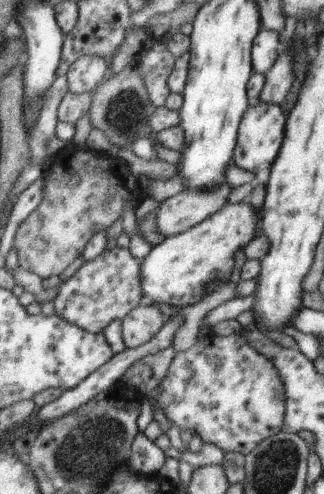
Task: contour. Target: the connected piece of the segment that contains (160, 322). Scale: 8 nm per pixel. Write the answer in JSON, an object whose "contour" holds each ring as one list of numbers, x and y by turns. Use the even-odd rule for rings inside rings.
{"contour":[[145,303,132,311,123,320,123,340,125,350,137,349,151,343,166,326,165,315,161,314,160,307,153,303]]}

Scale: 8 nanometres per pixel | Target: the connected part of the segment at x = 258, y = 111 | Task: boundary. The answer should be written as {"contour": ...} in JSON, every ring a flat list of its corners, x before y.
{"contour":[[260,102,258,106,252,104,240,127,239,144,235,150,234,162,238,166,255,173,266,168,266,162,268,162,268,168,270,168,276,162,278,152,284,144,286,122,288,122,288,116,286,116,282,106,278,106,278,104,272,106,272,104,266,104,266,102]]}

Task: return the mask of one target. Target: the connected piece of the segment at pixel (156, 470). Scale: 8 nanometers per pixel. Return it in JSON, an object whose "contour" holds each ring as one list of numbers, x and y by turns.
{"contour":[[144,432,139,434,133,444,132,468,144,475,159,475,167,463,166,452]]}

